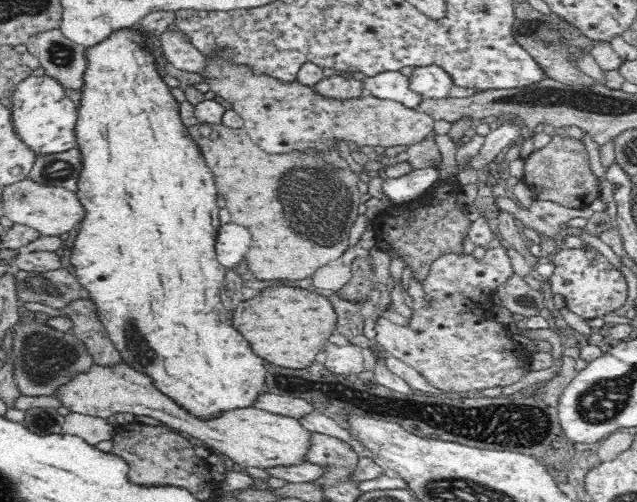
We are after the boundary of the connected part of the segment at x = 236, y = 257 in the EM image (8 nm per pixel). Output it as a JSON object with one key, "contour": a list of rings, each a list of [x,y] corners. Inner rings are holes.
{"contour":[[[224,224],[216,236],[216,256],[227,268],[242,262],[244,254],[250,248],[250,234],[246,228],[236,224]]]}

